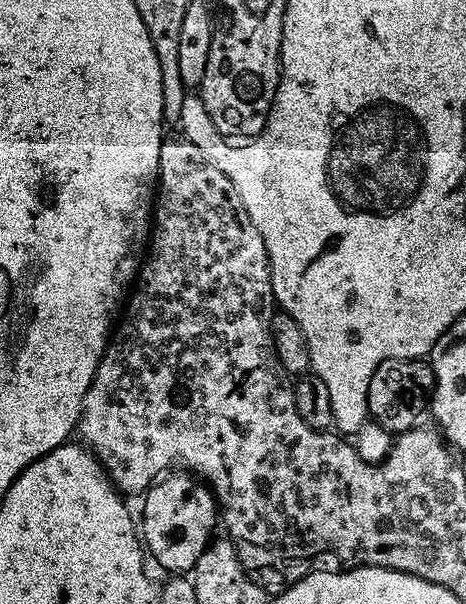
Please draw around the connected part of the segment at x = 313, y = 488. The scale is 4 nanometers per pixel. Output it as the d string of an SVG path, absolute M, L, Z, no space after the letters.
M185 139L177 140L163 140L160 147L160 192L156 197L156 208L152 213L152 232L148 237L150 254L147 255L146 261L144 257L137 270L134 298L132 293L126 322L119 333L117 330L111 336L94 381L84 395L82 413L78 416L77 436L82 436L81 444L102 462L110 480L126 495L145 494L155 481L173 469L189 471L204 478L220 506L221 520L224 525L226 521L227 531L234 536L232 545L238 551L240 563L247 570L275 569L276 572L290 577L286 579L297 579L307 577L310 573L341 573L343 569L357 569L360 565L378 565L378 505L394 505L394 485L444 485L443 478L438 474L440 461L419 459L416 456L416 447L406 431L399 437L397 434L383 461L366 461L351 442L350 445L346 442L349 440L345 436L334 431L313 429L311 425L304 423L304 419L300 419L298 406L294 404L291 382L286 382L287 370L274 350L270 305L275 304L275 299L270 282L270 260L266 254L264 239L260 231L256 231L242 202L242 194L238 192L232 179L228 179L228 175L224 175L224 171L220 171L220 167L212 163L207 153L196 147L196 143Z

